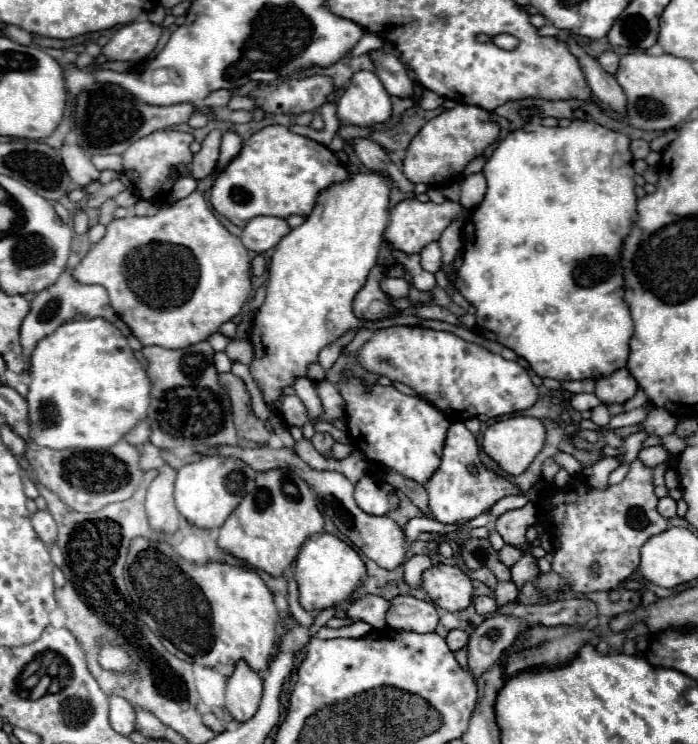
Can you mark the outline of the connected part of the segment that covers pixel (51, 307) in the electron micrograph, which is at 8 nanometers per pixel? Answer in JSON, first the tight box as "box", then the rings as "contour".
{"box":[21,270,119,360],"contour":[[[65,270],[55,284],[45,288],[45,292],[37,292],[35,298],[31,300],[31,310],[21,324],[21,346],[23,346],[25,360],[29,360],[37,342],[41,338],[49,336],[51,332],[55,332],[61,324],[73,322],[73,320],[83,320],[83,318],[97,318],[97,316],[101,316],[109,322],[119,320],[117,314],[113,312],[113,306],[109,304],[109,296],[107,296],[105,288],[101,288],[99,284],[81,284],[81,282],[73,280],[71,270]]]}

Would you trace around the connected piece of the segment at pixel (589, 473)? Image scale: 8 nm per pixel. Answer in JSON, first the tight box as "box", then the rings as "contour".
{"box":[583,458,619,488],"contour":[[[603,458],[603,460],[599,460],[597,464],[593,464],[593,466],[589,466],[589,468],[583,468],[583,478],[587,480],[589,486],[593,486],[593,488],[603,488],[603,486],[607,486],[609,474],[611,474],[617,466],[619,466],[619,464],[617,464],[615,458]]]}

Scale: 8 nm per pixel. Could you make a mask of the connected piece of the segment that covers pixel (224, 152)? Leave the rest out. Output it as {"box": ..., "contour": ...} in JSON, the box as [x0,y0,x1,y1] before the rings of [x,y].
{"box":[217,134,243,168],"contour":[[[239,134],[225,136],[225,142],[221,144],[217,168],[225,168],[229,164],[229,160],[233,160],[233,156],[237,156],[237,152],[241,152],[241,144],[243,144],[243,138]]]}

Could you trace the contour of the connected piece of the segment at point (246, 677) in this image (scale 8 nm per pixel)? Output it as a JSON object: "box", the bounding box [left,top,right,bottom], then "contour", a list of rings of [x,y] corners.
{"box":[225,660,263,722],"contour":[[[243,660],[235,664],[235,672],[227,680],[225,708],[239,722],[247,722],[259,708],[263,694],[263,678]]]}

